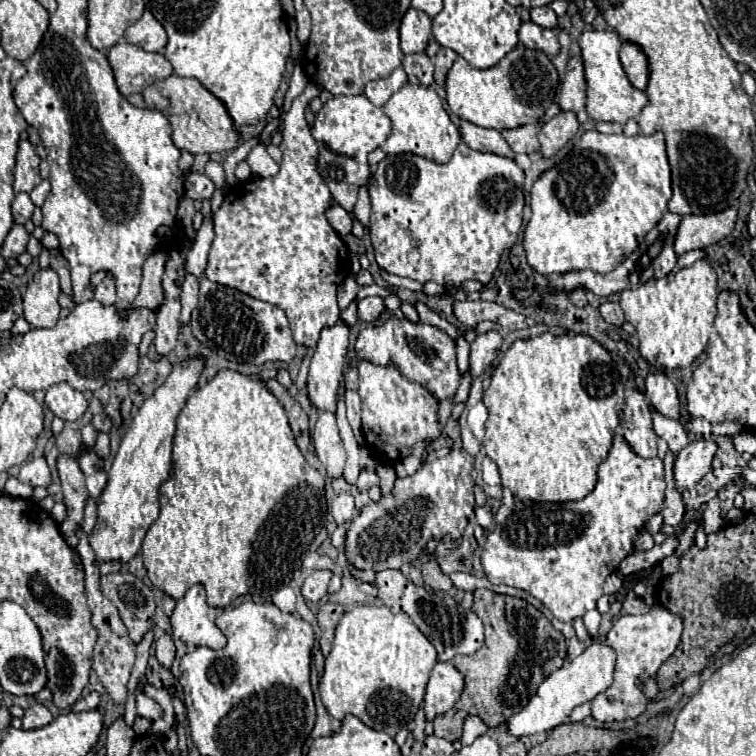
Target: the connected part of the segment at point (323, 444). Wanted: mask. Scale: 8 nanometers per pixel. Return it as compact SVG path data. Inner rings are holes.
M333 413L319 415L313 431L313 447L315 447L315 455L327 469L327 477L329 479L341 477L345 467L345 449Z

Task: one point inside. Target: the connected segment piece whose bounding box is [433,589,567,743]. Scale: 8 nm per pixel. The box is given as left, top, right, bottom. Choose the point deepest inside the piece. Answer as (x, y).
(501, 679)

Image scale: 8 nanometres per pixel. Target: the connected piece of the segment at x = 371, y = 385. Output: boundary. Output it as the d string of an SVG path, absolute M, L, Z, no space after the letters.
M359 361L357 373L359 395L363 403L361 429L365 437L365 447L369 449L371 457L377 459L377 463L391 465L395 461L401 461L411 455L415 443L431 443L441 435L443 425L437 421L439 403L427 387L405 379L393 363L381 367L369 361Z

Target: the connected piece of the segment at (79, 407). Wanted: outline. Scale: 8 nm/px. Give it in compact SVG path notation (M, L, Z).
M57 383L45 391L45 405L63 421L75 421L85 413L89 403L81 391L71 389L67 383Z

